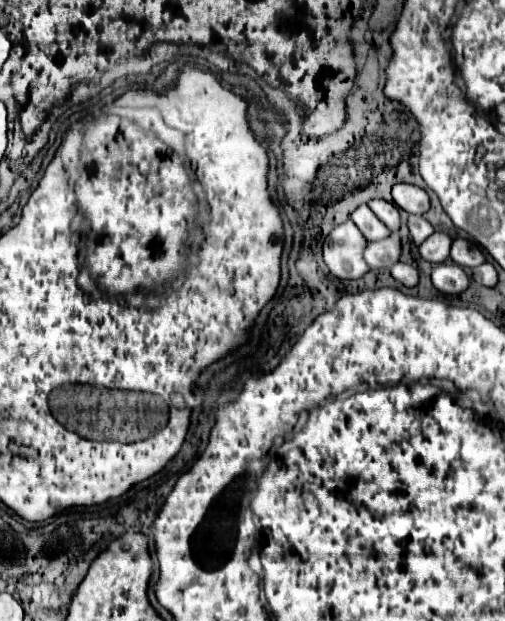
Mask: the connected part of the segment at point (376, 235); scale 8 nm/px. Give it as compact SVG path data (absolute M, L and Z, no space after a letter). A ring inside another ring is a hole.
M366 204L354 210L352 220L358 226L358 230L364 234L366 240L382 240L390 234L390 230L386 230L386 224L378 222L378 218L372 214L372 210Z

